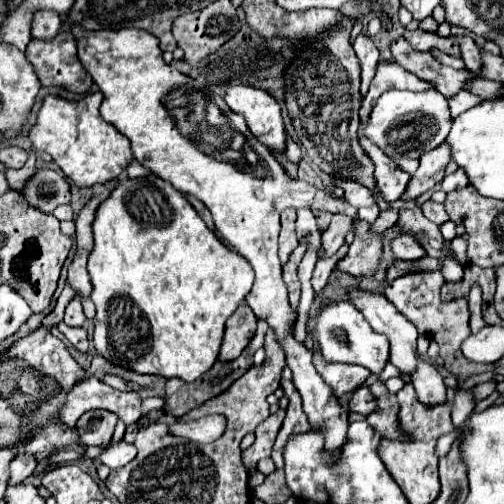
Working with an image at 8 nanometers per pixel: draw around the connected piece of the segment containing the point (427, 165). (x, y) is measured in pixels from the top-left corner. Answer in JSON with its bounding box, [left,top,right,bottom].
[400,142,450,200]

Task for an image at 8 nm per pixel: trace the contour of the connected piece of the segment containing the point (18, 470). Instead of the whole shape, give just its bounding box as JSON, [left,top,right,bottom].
[10,454,38,484]

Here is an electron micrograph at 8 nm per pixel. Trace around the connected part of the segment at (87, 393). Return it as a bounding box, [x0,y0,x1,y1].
[56,378,142,428]

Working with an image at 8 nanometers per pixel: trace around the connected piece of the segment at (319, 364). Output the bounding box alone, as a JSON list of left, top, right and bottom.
[314,352,370,398]

